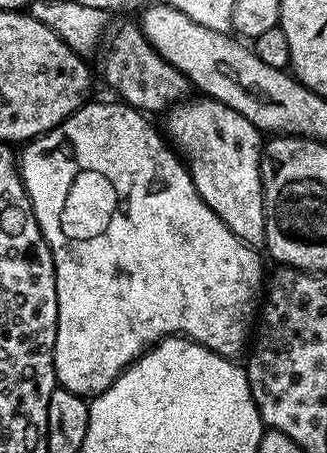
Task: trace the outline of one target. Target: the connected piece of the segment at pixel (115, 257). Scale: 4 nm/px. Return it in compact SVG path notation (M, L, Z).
M87 102L81 108L77 108L74 113L69 116L60 126L56 126L50 132L38 136L35 140L29 141L25 145L26 148L17 157L18 168L22 178L22 185L26 188L26 193L30 199L30 205L34 211L36 222L40 226L42 236L48 242L48 246L52 250L52 258L54 259L54 277L56 278L56 302L58 303L58 329L56 330L56 346L54 347L54 378L61 387L67 388L70 392L75 392L77 396L85 396L93 398L99 392L105 392L108 386L112 386L114 379L129 368L134 361L138 360L146 352L149 352L154 345L160 343L161 340L167 340L169 336L181 336L187 340L195 340L197 344L202 344L208 350L212 350L216 354L220 354L224 358L232 361L239 359L238 355L247 351L248 345L252 340L252 333L256 328L256 317L260 311L260 297L264 292L264 272L262 276L262 260L258 257L259 253L250 245L245 244L240 238L236 238L236 234L232 234L232 230L228 230L228 226L223 222L216 213L214 213L204 201L200 198L200 194L196 190L196 186L192 182L190 172L186 165L182 163L179 153L168 143L167 137L161 131L158 132L149 124L147 117L139 112L137 108L131 108L128 104L121 102L113 102L114 104L94 104L95 102Z

